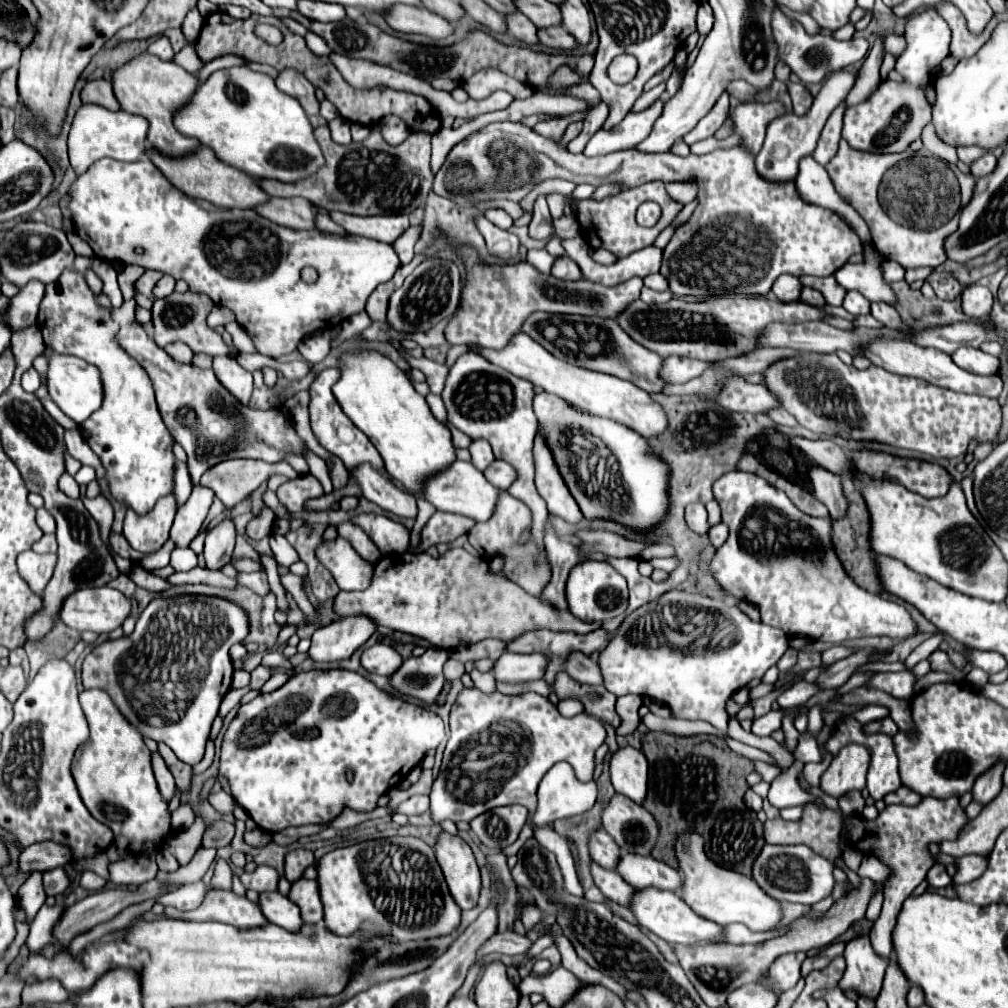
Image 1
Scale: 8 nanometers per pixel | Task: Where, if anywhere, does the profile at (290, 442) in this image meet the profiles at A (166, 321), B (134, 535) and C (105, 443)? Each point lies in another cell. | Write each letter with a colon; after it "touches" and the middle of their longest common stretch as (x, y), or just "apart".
A: touches (156, 342)
B: touches (172, 523)
C: touches (143, 370)

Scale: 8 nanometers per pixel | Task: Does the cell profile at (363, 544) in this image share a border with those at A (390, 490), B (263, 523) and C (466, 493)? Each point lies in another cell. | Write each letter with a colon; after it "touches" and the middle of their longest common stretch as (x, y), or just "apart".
A: apart
B: apart
C: apart

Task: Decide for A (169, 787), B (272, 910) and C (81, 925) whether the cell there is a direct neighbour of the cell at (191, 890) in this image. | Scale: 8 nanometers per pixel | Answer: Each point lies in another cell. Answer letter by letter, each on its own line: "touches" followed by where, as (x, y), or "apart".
A: apart
B: apart
C: touches (170, 892)

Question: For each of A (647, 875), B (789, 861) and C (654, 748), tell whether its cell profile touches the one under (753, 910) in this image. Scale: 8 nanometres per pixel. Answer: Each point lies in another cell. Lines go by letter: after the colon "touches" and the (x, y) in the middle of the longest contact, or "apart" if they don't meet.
A: touches (682, 881)
B: touches (764, 890)
C: touches (705, 854)

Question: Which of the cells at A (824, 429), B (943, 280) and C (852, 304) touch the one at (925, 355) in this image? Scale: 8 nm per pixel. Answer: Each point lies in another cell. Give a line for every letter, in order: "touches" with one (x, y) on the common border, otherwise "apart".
A: touches (933, 384)
B: apart
C: apart

